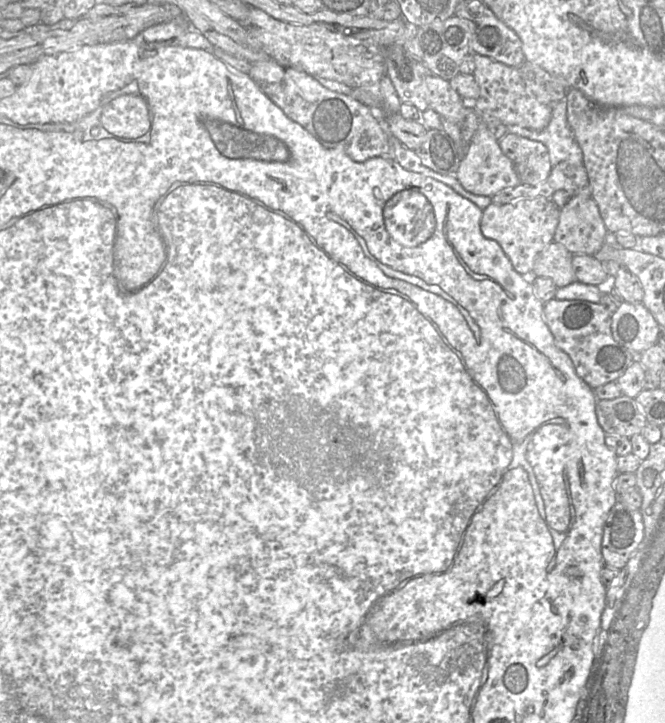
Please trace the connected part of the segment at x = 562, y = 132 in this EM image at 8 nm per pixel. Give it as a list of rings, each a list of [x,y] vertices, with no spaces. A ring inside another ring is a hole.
[[[561,100],[552,106],[551,120],[542,130],[517,125],[507,126],[508,132],[543,143],[549,152],[552,167],[560,162],[583,164],[583,153],[567,122],[567,102]]]

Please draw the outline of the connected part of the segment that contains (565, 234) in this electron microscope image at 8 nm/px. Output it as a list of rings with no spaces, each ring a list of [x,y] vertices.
[[[577,195],[560,209],[554,241],[572,255],[595,255],[605,245],[607,232],[592,196]]]

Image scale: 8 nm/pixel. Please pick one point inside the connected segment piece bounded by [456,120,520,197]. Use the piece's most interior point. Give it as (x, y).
(485, 170)

